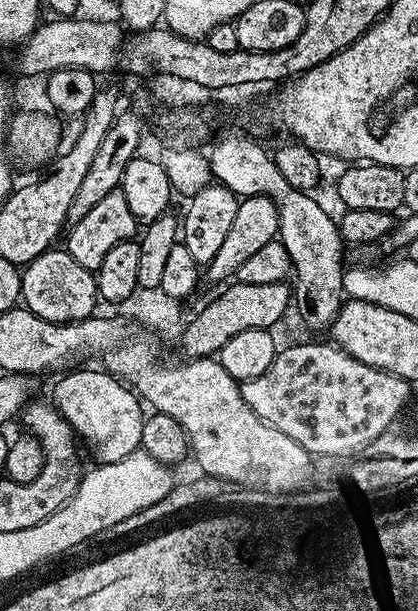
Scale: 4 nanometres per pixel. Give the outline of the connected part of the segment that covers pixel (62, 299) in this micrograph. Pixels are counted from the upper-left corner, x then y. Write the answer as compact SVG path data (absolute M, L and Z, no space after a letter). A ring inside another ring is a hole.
M51 248L22 270L21 301L25 309L49 322L79 322L91 317L94 305L99 305L98 283L95 275L80 268L65 248Z

